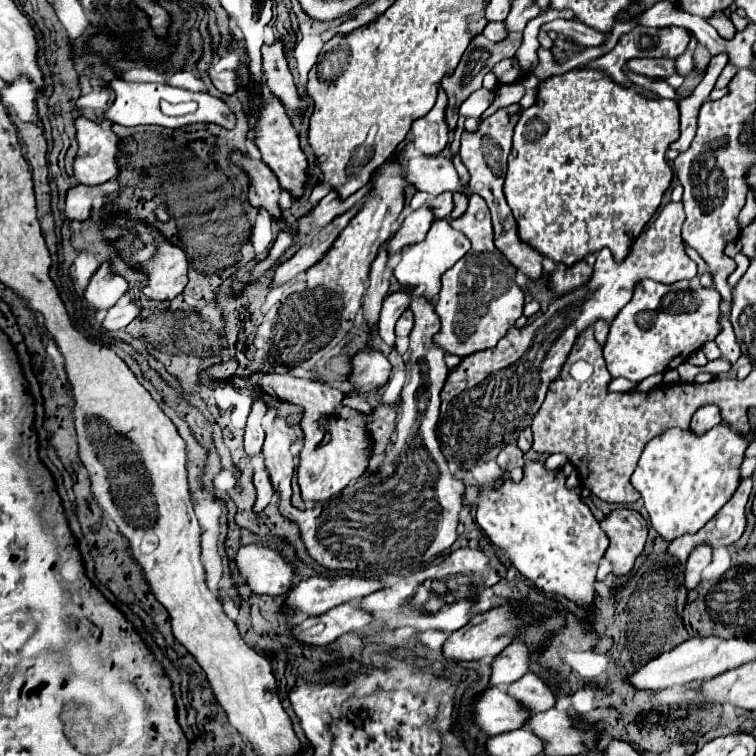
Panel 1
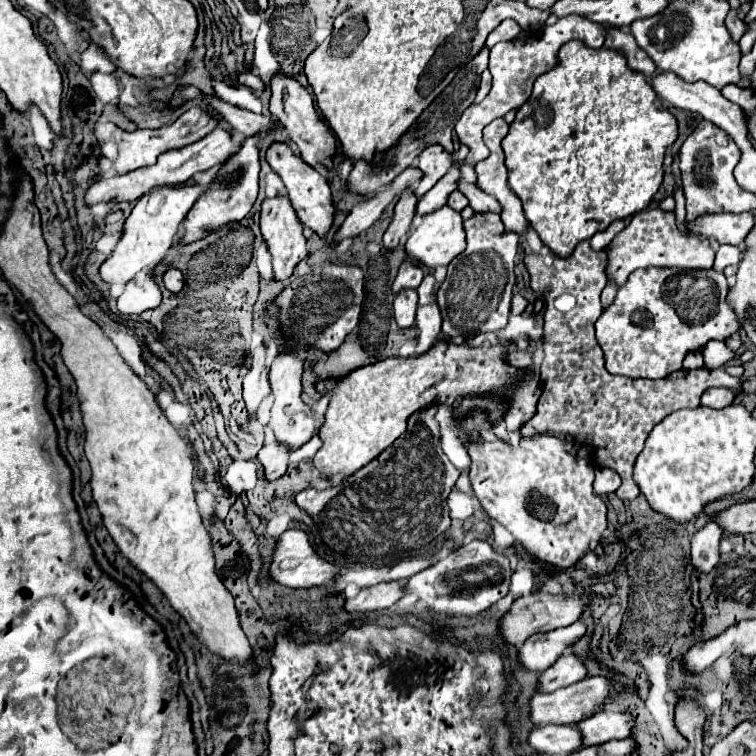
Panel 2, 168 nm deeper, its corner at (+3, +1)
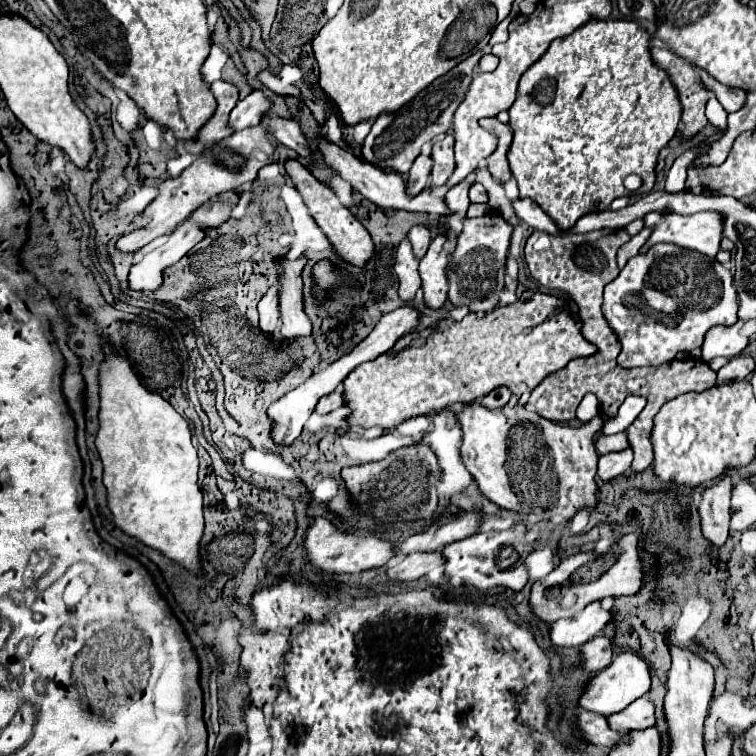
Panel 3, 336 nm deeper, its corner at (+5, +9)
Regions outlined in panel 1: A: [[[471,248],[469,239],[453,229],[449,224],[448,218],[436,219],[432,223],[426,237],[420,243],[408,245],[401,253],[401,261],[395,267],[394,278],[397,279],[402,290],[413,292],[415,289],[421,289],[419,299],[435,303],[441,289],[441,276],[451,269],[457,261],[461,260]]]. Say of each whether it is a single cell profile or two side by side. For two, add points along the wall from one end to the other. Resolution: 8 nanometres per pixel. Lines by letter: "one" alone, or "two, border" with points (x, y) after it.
A: one

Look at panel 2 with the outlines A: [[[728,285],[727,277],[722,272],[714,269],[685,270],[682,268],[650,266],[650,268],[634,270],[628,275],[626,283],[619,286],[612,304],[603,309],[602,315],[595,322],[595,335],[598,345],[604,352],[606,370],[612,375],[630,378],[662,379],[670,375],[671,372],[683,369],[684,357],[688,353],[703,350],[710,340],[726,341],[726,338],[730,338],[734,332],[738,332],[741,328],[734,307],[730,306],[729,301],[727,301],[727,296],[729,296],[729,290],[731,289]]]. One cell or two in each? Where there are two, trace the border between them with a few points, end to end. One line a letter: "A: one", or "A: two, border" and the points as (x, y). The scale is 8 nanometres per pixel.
A: one

